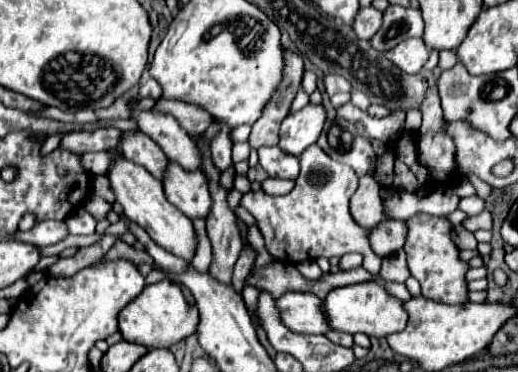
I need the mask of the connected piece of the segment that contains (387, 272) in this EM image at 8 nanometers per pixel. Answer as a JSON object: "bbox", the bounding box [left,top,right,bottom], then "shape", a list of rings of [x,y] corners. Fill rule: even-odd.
{"bbox":[379,249,409,283],"shape":[[[399,249],[387,261],[383,261],[383,267],[381,267],[379,275],[381,275],[383,281],[405,283],[407,277],[409,277],[409,269],[407,269],[407,261],[405,261],[405,251]]]}

